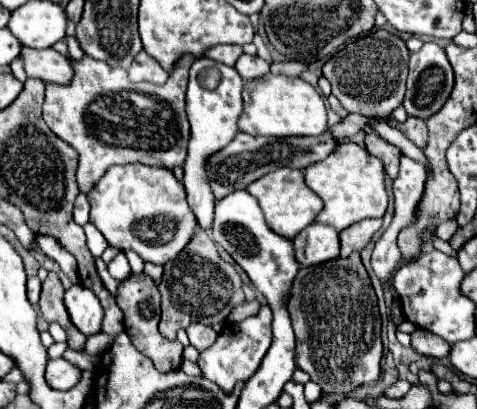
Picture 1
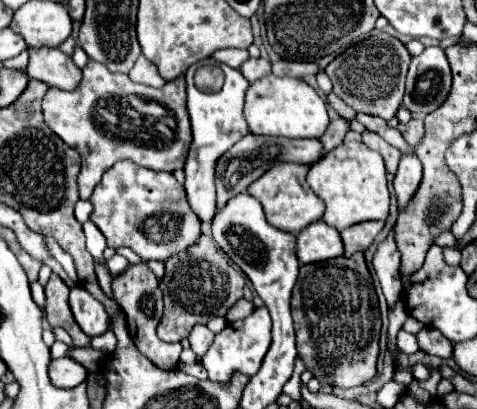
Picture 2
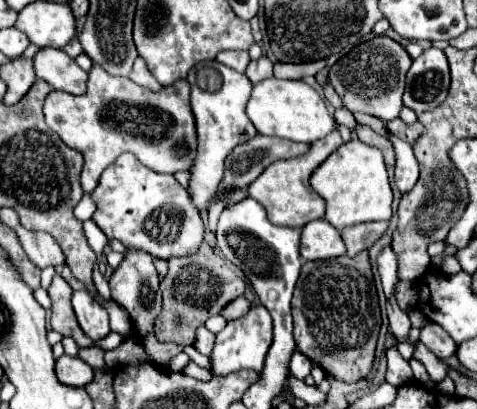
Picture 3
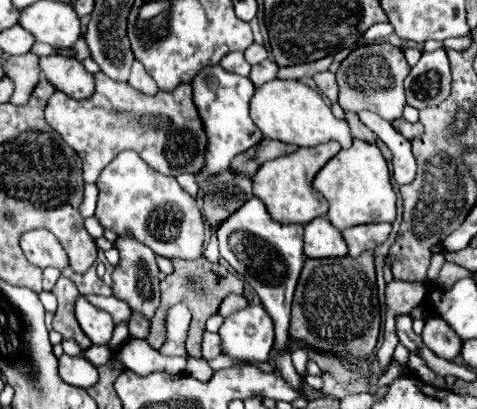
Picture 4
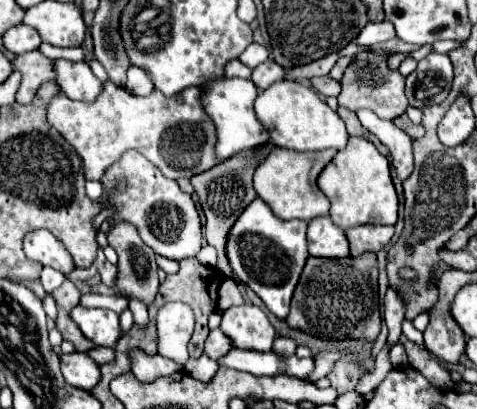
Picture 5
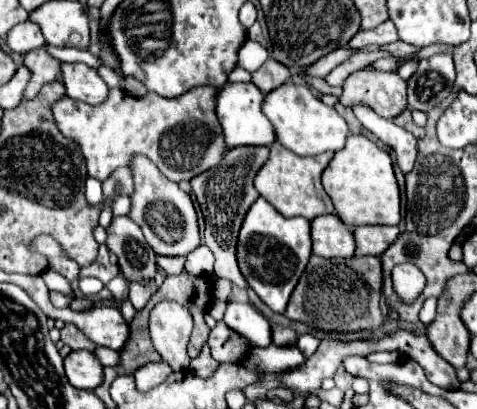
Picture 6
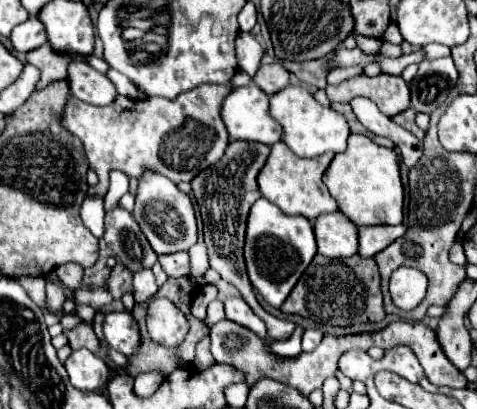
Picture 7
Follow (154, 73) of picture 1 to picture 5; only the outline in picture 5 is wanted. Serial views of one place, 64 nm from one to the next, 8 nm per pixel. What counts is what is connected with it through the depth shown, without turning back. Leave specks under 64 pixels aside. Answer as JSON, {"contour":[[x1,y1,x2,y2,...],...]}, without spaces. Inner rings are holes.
{"contour":[[130,68,128,70,128,80,126,80,126,88,136,94,136,96,148,96,154,88,152,88,152,80,148,80,148,76,144,76,144,72,140,72,138,68]]}

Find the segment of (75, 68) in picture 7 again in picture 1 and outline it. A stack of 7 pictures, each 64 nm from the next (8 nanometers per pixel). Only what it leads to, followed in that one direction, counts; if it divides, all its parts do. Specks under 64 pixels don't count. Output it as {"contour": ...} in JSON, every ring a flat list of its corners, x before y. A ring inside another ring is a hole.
{"contour":[[22,48,24,66,28,78,38,78,42,82,54,82,54,84,70,84,74,76,72,62,68,56,62,56,54,48,34,50,34,48]]}

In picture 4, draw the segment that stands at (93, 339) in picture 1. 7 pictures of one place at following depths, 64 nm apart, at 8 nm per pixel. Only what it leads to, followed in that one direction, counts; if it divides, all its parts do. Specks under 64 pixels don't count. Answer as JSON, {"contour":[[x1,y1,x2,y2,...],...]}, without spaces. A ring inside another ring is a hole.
{"contour":[[122,322,120,326,116,326,116,330,114,330,114,336,112,336,112,340,110,340,110,348,116,348,118,344,122,344,124,340,126,340,126,336,128,336,128,322]]}

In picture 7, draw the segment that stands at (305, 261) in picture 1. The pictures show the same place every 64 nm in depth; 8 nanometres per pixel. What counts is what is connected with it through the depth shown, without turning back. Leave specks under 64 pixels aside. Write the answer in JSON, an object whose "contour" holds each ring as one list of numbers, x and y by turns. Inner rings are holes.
{"contour":[[342,212,320,214,314,220,314,234,322,256,346,258,358,252,358,228]]}

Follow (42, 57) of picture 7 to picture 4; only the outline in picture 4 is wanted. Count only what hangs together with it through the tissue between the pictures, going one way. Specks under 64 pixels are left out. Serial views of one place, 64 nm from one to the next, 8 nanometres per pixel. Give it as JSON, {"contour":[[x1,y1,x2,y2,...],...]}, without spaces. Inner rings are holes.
{"contour":[[32,52,22,54,22,56,8,56,4,60,4,70,6,70,6,76,14,80,14,86,16,86,10,102,16,106,26,104,38,80,42,78,40,58]]}

